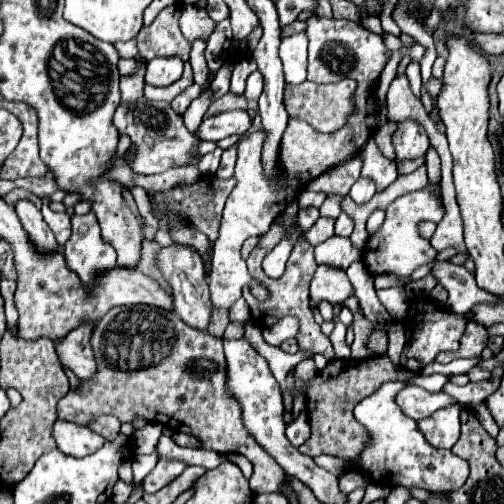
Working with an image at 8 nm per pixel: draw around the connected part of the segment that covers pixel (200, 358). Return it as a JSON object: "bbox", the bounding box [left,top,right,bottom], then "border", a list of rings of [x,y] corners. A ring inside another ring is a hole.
{"bbox":[57,304,285,494],"border":[[[139,304],[111,308],[103,320],[97,322],[91,346],[99,372],[91,380],[81,382],[79,390],[69,392],[57,404],[59,420],[87,426],[95,416],[113,414],[129,424],[135,418],[159,422],[171,430],[195,436],[205,450],[217,454],[237,452],[249,458],[253,464],[253,476],[249,478],[251,490],[255,494],[279,492],[285,472],[243,426],[241,404],[227,386],[227,362],[221,338],[183,324],[183,320],[169,310]],[[109,338],[117,340],[111,342]],[[121,344],[125,350],[133,346],[133,352],[125,352],[123,356],[119,350]],[[139,348],[143,362],[135,356]]]}

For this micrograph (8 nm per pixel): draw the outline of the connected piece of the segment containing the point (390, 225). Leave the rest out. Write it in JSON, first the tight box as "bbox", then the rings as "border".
{"bbox":[363,186,445,278],"border":[[[429,186],[419,190],[419,192],[411,192],[405,196],[399,196],[397,200],[393,200],[387,208],[387,216],[383,226],[369,236],[365,248],[363,248],[363,258],[365,260],[365,268],[371,276],[377,274],[393,274],[397,278],[409,278],[411,272],[421,266],[421,264],[429,264],[435,260],[437,250],[429,244],[429,240],[421,238],[419,234],[419,222],[441,222],[445,214],[445,208],[441,204],[441,198],[435,190],[431,190]]]}

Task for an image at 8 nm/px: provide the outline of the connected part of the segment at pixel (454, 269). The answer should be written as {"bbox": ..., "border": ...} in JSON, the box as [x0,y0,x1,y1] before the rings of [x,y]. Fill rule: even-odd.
{"bbox":[433,262,497,314],"border":[[[437,262],[433,266],[433,274],[437,276],[439,284],[443,284],[449,290],[447,308],[457,314],[467,314],[477,302],[491,302],[497,304],[497,296],[491,296],[483,292],[475,284],[473,272],[469,272],[465,266],[455,266],[449,262]]]}

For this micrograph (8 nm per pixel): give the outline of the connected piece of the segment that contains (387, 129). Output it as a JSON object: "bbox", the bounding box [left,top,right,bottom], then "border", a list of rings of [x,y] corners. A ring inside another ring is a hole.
{"bbox":[374,121,397,160],"border":[[[387,121],[383,126],[378,128],[374,134],[376,144],[381,149],[383,155],[391,160],[396,160],[392,136],[397,129],[397,124],[397,122]]]}

